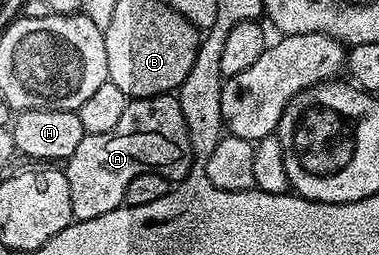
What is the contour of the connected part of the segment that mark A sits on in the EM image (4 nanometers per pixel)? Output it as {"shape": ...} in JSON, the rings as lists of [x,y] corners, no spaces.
{"shape":[[[159,95],[157,97],[139,97],[137,99],[127,100],[124,107],[124,116],[120,118],[120,123],[116,123],[116,127],[112,127],[112,131],[108,131],[104,135],[92,135],[88,133],[84,139],[80,139],[80,147],[76,147],[76,151],[72,151],[72,155],[67,157],[64,162],[64,172],[68,179],[68,195],[72,195],[72,215],[74,221],[87,221],[88,219],[96,219],[96,215],[108,215],[108,211],[123,208],[124,191],[128,188],[128,183],[132,183],[132,179],[136,179],[136,175],[141,173],[159,173],[164,175],[171,182],[177,183],[191,172],[192,158],[190,152],[188,127],[185,126],[183,112],[180,109],[180,103],[177,96]]]}

